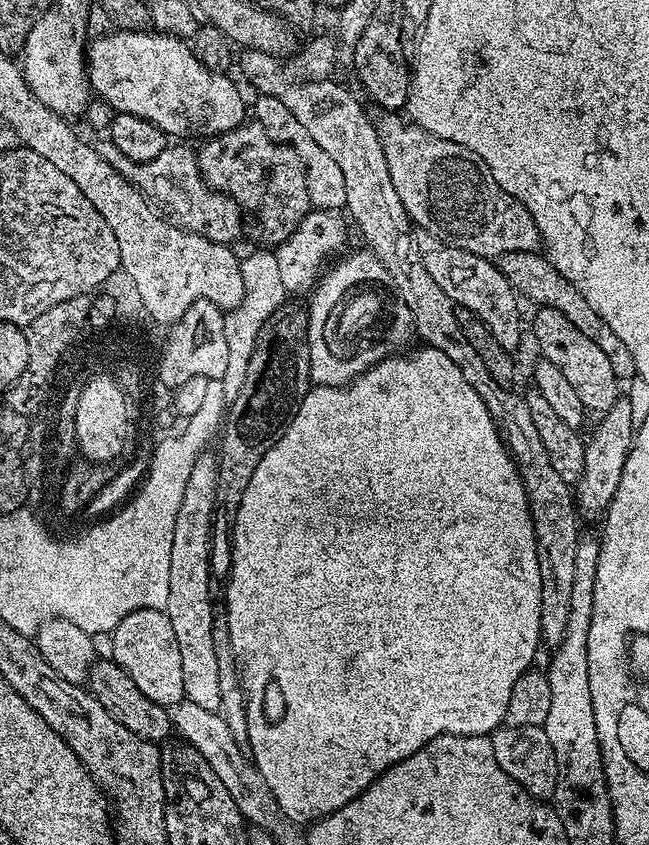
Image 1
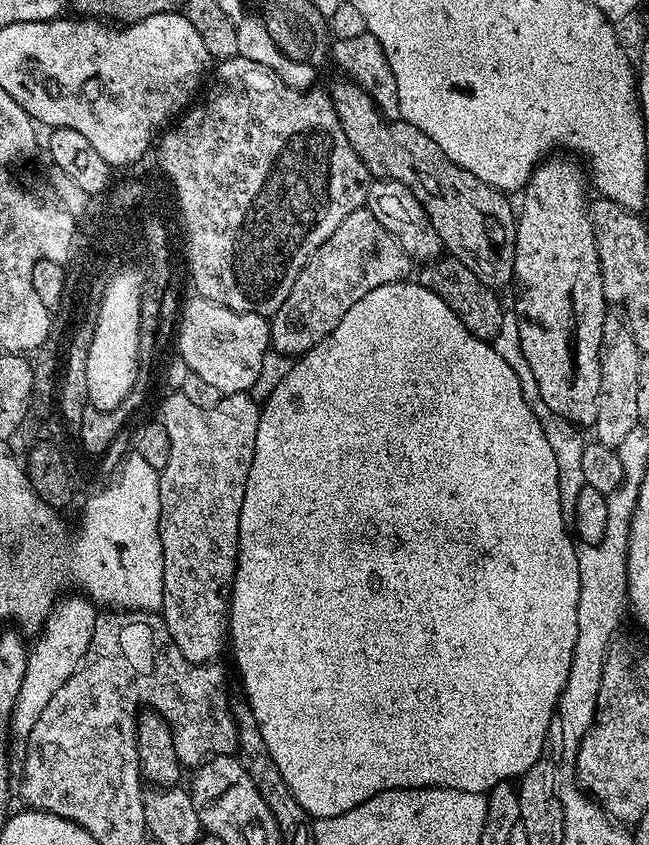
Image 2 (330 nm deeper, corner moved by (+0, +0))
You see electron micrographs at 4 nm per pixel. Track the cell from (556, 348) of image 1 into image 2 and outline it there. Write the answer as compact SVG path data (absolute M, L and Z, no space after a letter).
M545 159L533 171L522 189L520 204L518 200L514 284L520 287L520 297L516 300L514 316L520 349L530 366L534 392L540 395L543 407L574 425L592 426L596 423L596 403L600 397L600 343L606 315L604 279L600 273L601 247L598 228L588 217L584 180L579 170L564 160L552 159Z

